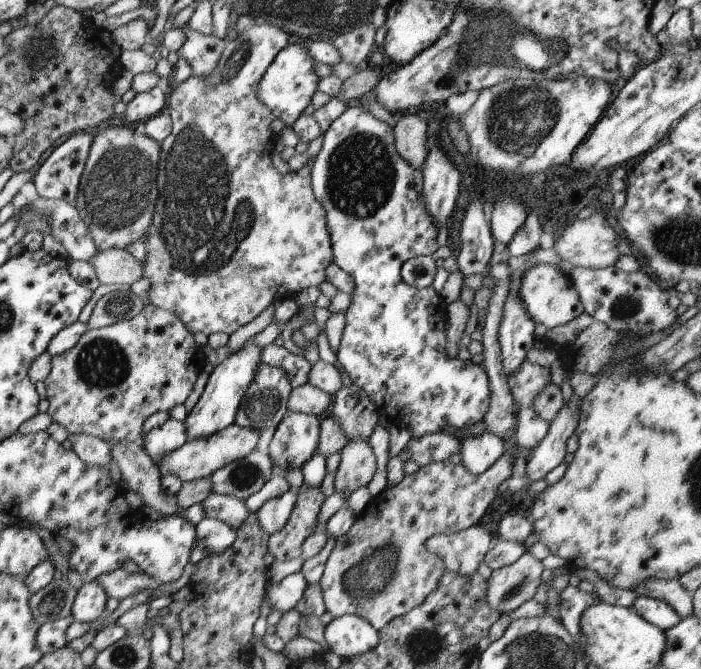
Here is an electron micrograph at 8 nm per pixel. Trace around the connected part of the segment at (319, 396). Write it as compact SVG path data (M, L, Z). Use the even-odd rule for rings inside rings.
M307 382L289 391L286 410L320 416L328 413L330 405L331 397Z

